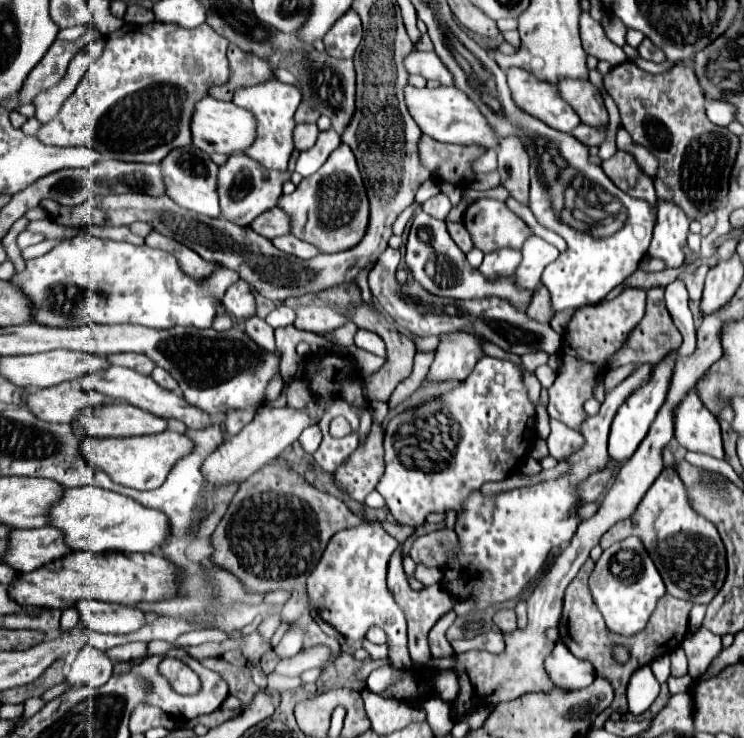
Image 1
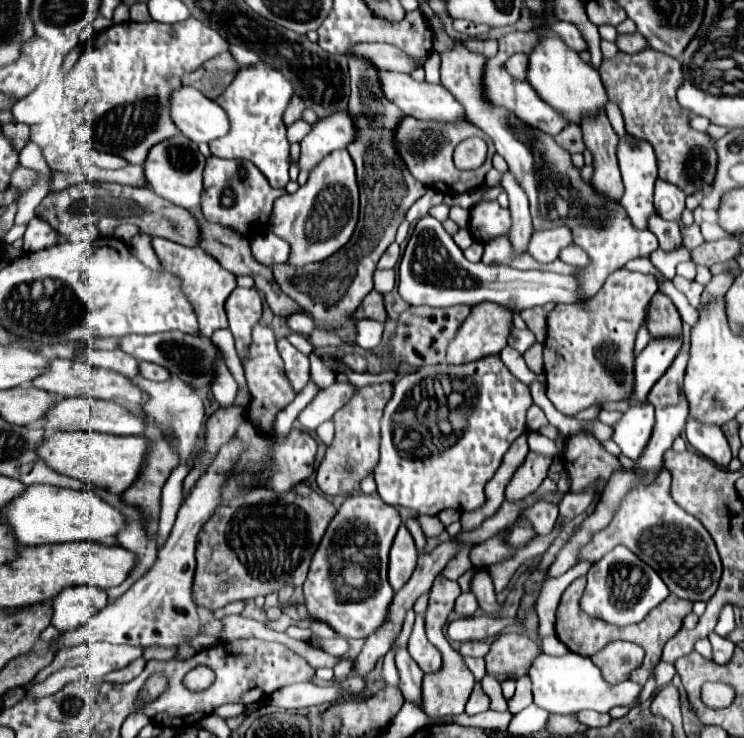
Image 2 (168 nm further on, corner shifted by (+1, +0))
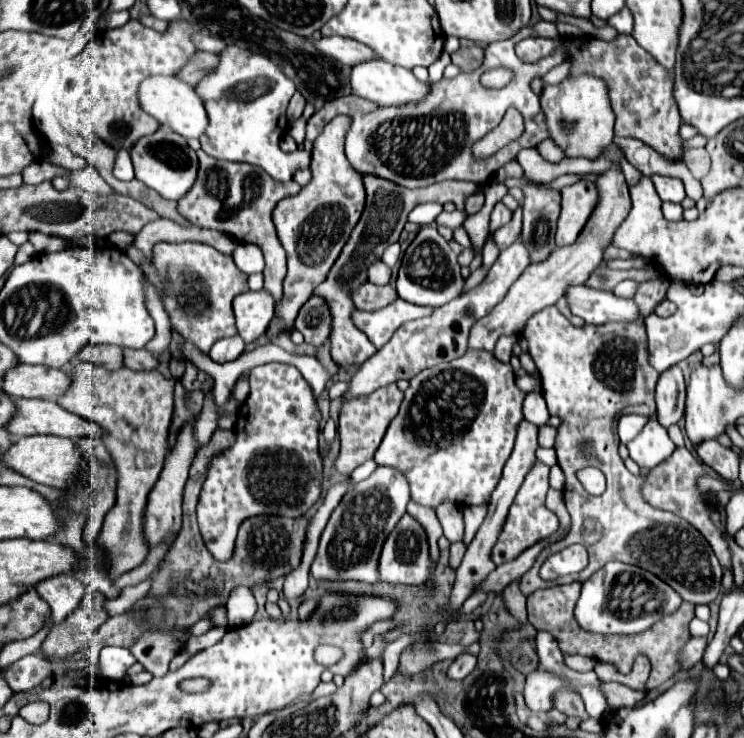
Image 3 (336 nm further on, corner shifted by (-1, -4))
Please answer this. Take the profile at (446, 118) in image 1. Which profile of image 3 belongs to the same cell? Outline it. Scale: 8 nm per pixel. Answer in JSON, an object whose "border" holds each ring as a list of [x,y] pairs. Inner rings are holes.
{"border":[[[382,59],[362,61],[350,71],[352,93],[380,105],[400,105],[420,101],[428,93],[428,83],[418,81],[410,69],[396,67]]]}

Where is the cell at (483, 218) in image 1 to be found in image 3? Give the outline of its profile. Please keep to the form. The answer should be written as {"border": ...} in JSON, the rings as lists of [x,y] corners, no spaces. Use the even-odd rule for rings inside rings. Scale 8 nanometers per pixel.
{"border":[[[500,201],[494,205],[494,211],[492,211],[492,219],[490,219],[490,231],[494,233],[496,229],[500,229],[502,225],[506,225],[512,217],[512,211]]]}

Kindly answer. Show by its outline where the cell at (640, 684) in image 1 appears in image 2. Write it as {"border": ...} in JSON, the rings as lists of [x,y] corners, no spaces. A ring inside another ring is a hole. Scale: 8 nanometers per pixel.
{"border":[[[572,651],[558,657],[546,653],[538,655],[530,667],[530,679],[532,679],[534,703],[550,713],[574,713],[582,709],[608,713],[616,705],[630,709],[640,705],[640,691],[642,691],[640,683],[624,681],[620,685],[608,687],[608,683],[600,675],[600,669],[592,663],[592,659],[576,655]]]}

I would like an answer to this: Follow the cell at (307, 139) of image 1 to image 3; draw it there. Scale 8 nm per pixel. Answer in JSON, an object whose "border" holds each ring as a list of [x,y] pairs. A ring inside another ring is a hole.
{"border":[[[304,117],[294,119],[292,125],[290,125],[290,135],[296,139],[298,145],[302,145],[302,141],[304,141],[304,127],[306,127],[306,119]]]}

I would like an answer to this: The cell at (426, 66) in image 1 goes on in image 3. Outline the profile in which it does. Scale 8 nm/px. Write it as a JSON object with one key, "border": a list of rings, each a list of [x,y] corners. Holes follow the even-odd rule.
{"border":[[[338,35],[332,37],[320,37],[320,39],[312,39],[312,45],[322,53],[328,55],[330,59],[336,59],[344,65],[354,65],[360,63],[364,59],[372,59],[376,55],[372,55],[372,51],[368,51],[368,47],[364,47],[362,43],[356,43],[352,39],[344,39]]]}

